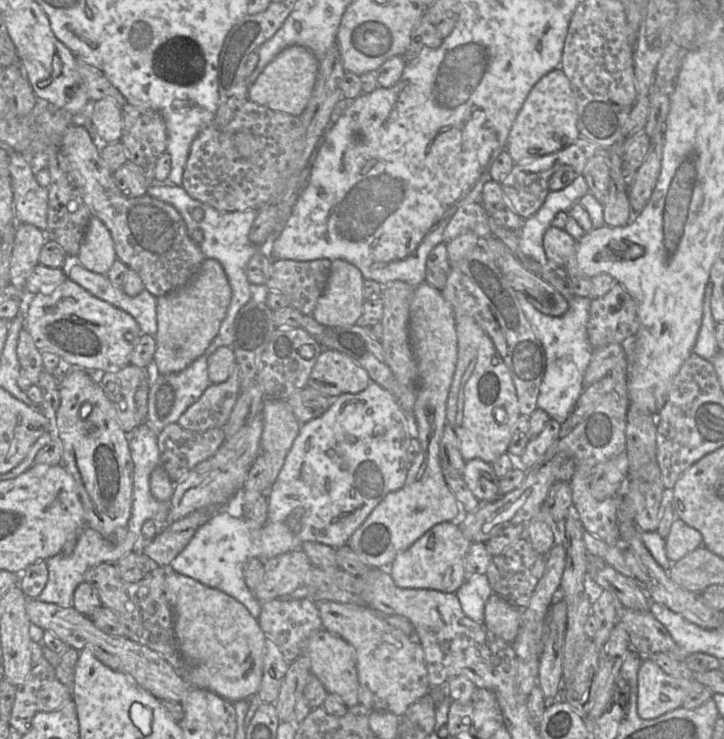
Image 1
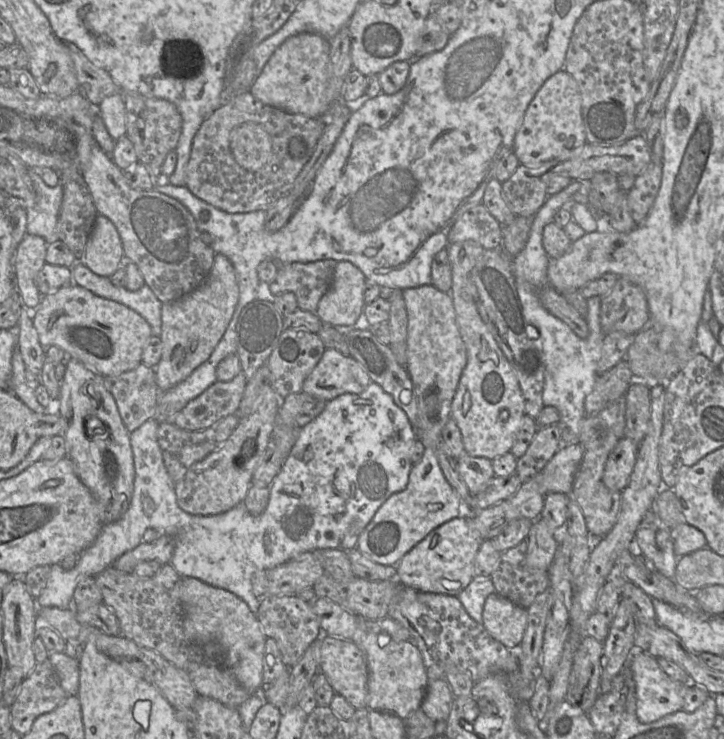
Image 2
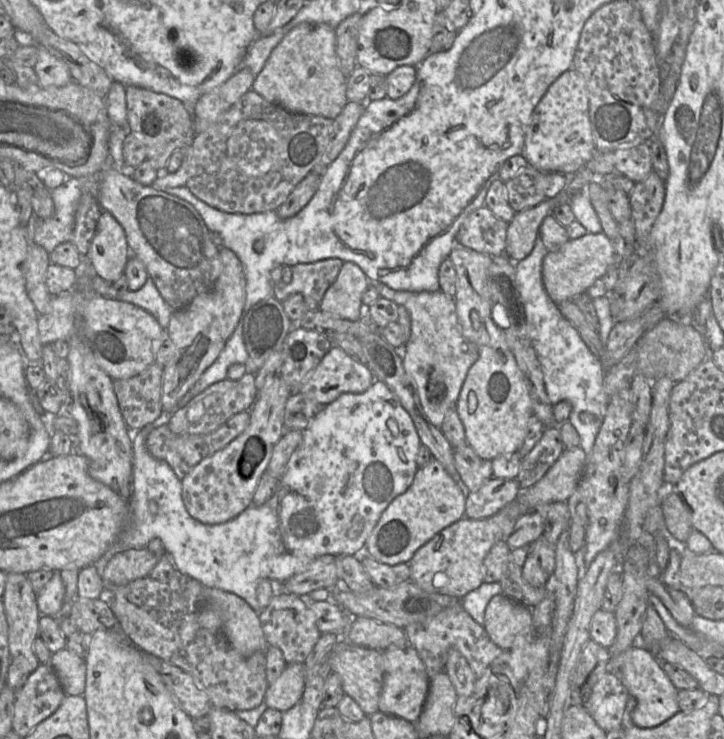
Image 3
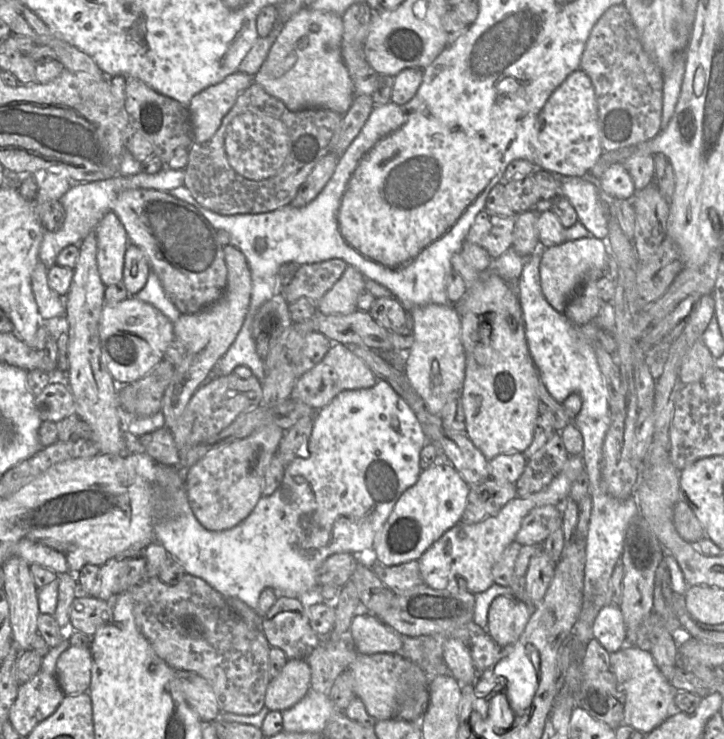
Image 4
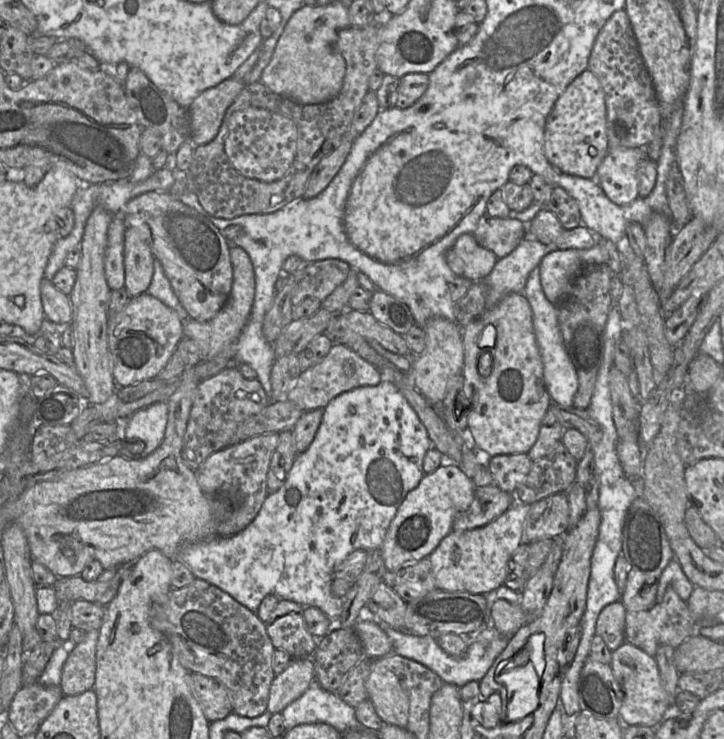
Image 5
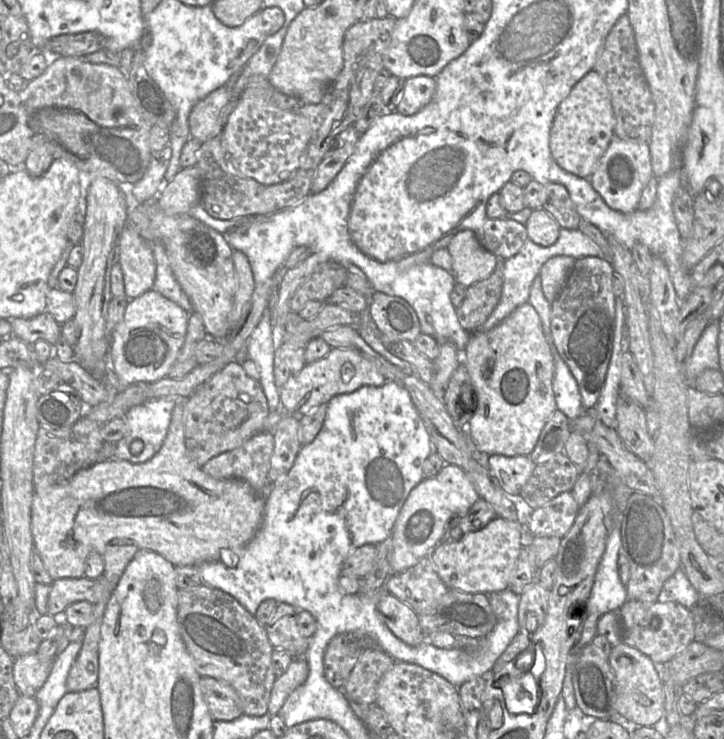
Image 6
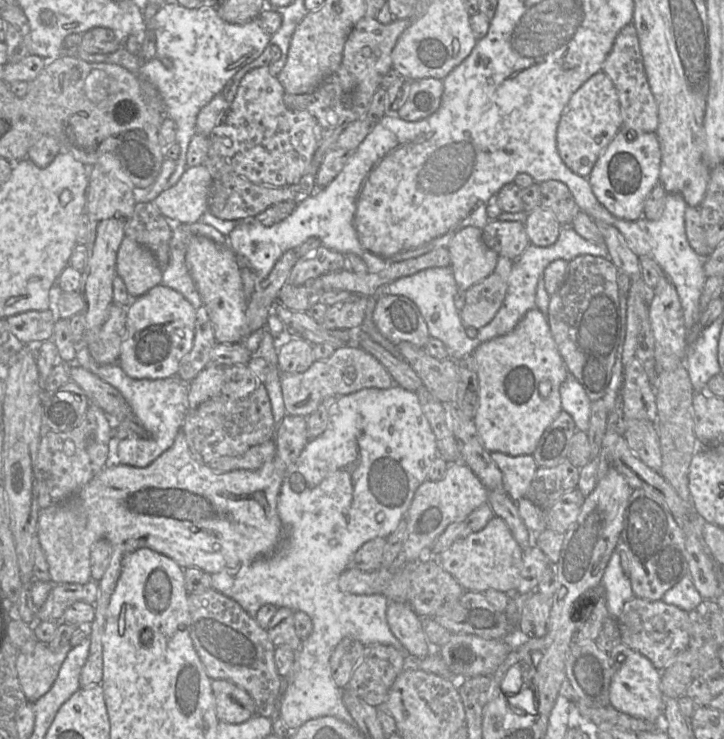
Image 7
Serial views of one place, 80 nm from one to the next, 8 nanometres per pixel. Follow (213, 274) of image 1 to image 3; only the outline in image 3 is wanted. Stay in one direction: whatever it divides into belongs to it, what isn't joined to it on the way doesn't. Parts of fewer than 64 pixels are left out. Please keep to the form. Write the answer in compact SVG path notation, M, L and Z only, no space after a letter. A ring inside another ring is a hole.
M219 248L222 272L213 288L196 296L186 307L174 311L166 329L175 345L173 357L163 366L161 420L167 425L169 414L178 408L181 399L217 359L242 316L246 297L246 279L242 263L229 248Z

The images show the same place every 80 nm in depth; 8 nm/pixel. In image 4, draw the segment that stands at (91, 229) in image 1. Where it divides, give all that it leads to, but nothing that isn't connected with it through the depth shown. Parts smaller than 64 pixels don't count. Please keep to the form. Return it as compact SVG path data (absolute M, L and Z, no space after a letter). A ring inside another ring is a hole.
M110 211L100 220L96 227L97 266L105 286L123 280L125 252L129 238L118 216Z

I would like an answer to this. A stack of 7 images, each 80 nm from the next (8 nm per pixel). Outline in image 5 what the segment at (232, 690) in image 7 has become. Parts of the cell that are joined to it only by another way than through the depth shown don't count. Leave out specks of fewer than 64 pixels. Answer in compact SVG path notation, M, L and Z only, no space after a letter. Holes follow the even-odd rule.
M192 672L188 674L188 686L209 722L224 719L233 712L229 693L221 682Z

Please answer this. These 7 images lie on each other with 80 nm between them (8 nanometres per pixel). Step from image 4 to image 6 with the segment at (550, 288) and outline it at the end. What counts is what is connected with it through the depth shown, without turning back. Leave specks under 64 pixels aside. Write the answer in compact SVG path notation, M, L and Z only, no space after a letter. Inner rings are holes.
M555 256L542 266L539 276L544 296L550 304L558 297L575 261L570 256Z

